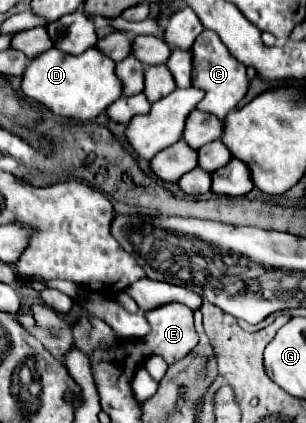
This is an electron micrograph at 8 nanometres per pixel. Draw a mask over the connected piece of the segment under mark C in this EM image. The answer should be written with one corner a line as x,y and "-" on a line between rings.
204,30
196,38
196,42
192,46
192,70
194,70
192,86
204,92
204,98
196,108
202,112
208,112
208,114
214,114
220,120
224,120
224,116
230,110
234,110
234,106
244,98
244,94
248,90
246,68
228,54
228,48
220,42
220,38
212,30

